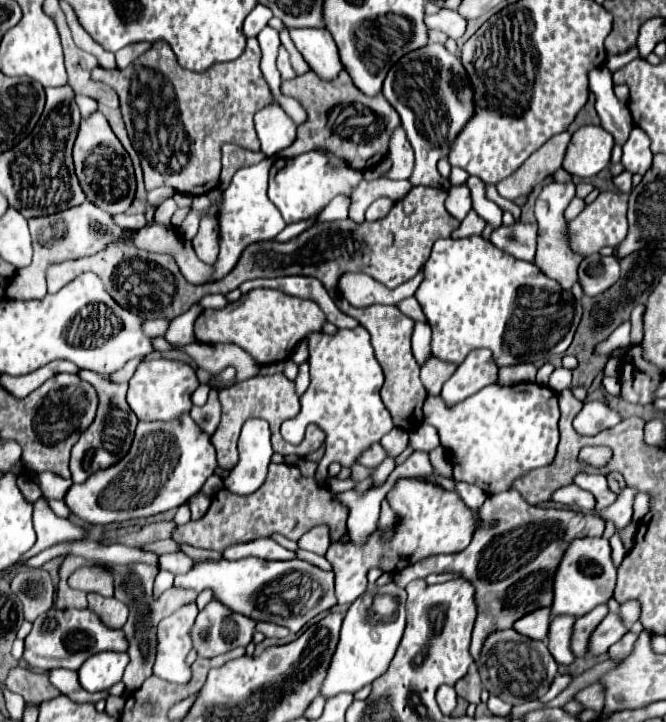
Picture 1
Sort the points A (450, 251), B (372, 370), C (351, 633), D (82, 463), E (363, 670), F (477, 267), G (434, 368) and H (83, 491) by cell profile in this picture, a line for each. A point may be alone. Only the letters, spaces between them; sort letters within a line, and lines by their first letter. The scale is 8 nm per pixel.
A F
B
C E
D
G
H

